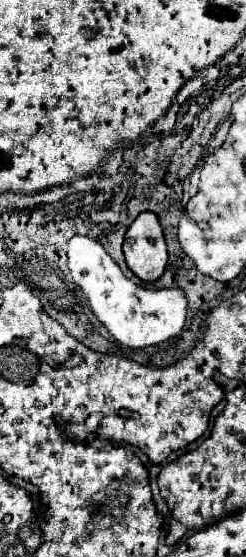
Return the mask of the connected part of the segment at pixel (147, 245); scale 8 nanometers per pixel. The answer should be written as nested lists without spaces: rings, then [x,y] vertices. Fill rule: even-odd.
[[[142,212],[126,230],[124,256],[128,268],[144,282],[154,282],[162,276],[168,260],[166,240],[152,212]]]

